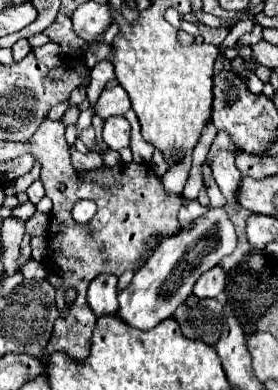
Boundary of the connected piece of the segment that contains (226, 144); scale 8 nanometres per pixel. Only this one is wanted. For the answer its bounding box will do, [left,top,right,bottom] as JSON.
[207,131,243,164]

